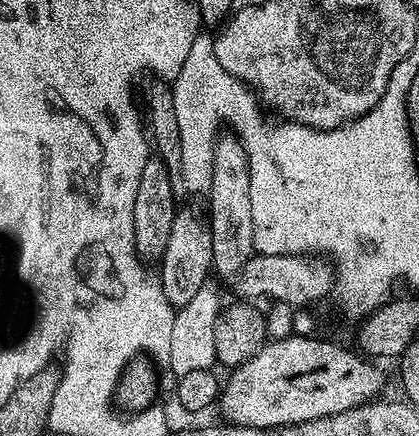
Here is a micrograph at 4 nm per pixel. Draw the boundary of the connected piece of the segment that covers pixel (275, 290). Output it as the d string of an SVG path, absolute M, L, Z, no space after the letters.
M258 254L247 260L245 269L235 278L236 297L241 300L269 298L273 302L286 302L294 308L309 308L320 298L335 290L335 267L332 261L321 256L300 254Z

